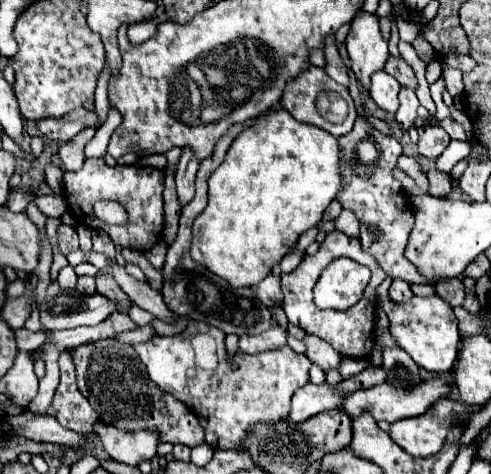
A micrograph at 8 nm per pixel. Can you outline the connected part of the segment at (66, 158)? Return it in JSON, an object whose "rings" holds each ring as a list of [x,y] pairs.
{"rings":[[[85,127],[79,135],[75,135],[71,141],[67,141],[59,147],[58,156],[61,163],[63,163],[63,171],[81,169],[85,160],[84,147],[91,141],[93,135],[95,135],[95,127]]]}

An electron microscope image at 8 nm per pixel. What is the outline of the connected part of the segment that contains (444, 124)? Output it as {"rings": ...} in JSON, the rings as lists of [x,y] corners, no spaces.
{"rings":[[[445,117],[443,121],[439,121],[437,124],[441,129],[445,129],[449,135],[451,135],[451,139],[459,139],[459,141],[467,141],[467,135],[465,135],[465,131],[463,131],[463,127],[453,119],[453,117]]]}

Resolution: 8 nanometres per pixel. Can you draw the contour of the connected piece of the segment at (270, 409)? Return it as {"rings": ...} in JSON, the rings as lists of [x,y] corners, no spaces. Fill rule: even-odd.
{"rings":[[[189,321],[187,329],[173,337],[153,337],[145,343],[133,343],[133,349],[137,351],[141,363],[147,367],[149,379],[159,385],[161,391],[173,395],[175,399],[183,401],[199,419],[205,429],[205,441],[215,449],[243,449],[245,439],[251,435],[251,431],[257,425],[271,425],[287,417],[291,395],[297,391],[297,387],[303,387],[309,381],[309,367],[311,363],[303,353],[295,353],[289,345],[279,349],[269,349],[257,355],[237,353],[231,359],[227,359],[225,353],[225,333],[221,329],[215,329],[213,325],[207,325],[203,321]],[[203,345],[203,367],[197,361],[197,355],[201,353]]]}

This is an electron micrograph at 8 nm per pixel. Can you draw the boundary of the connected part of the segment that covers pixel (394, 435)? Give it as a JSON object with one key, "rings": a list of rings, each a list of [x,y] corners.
{"rings":[[[443,397],[443,399],[435,401],[423,415],[395,421],[391,425],[391,439],[401,449],[405,449],[409,455],[413,455],[413,457],[431,457],[431,455],[435,455],[435,453],[441,451],[441,447],[447,441],[449,431],[455,429],[455,427],[463,429],[469,423],[469,419],[471,419],[471,411],[469,411],[469,407],[465,403],[455,401],[451,397]]]}

